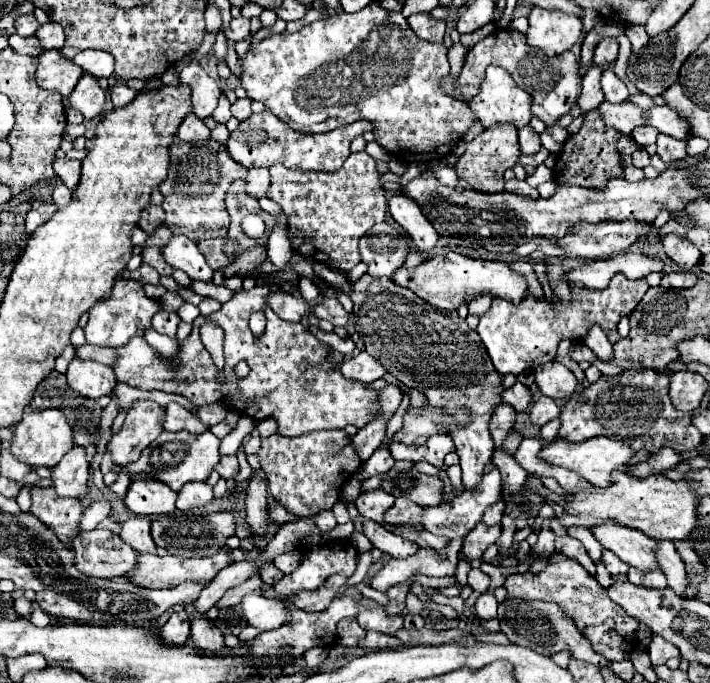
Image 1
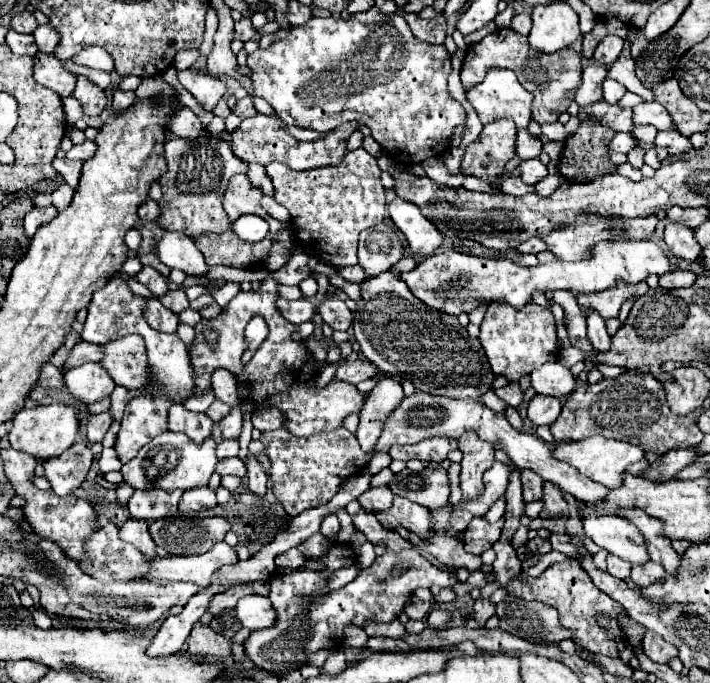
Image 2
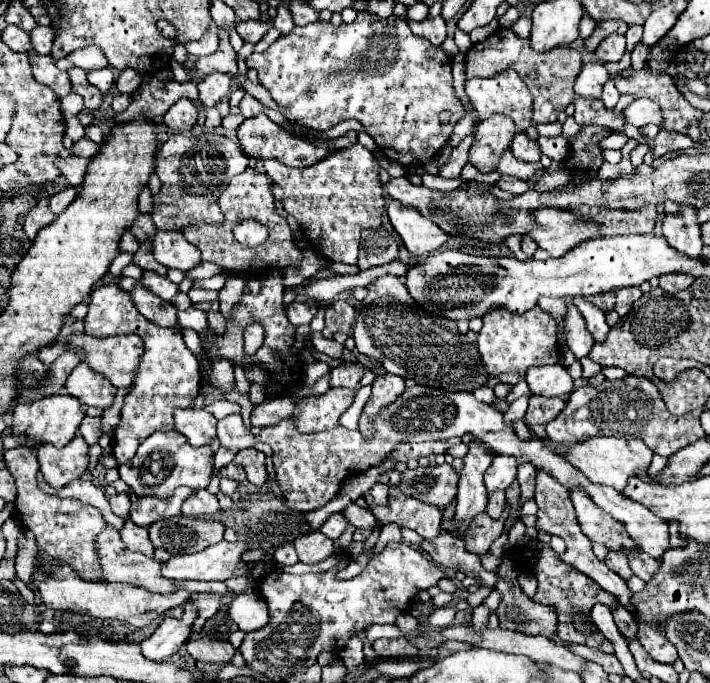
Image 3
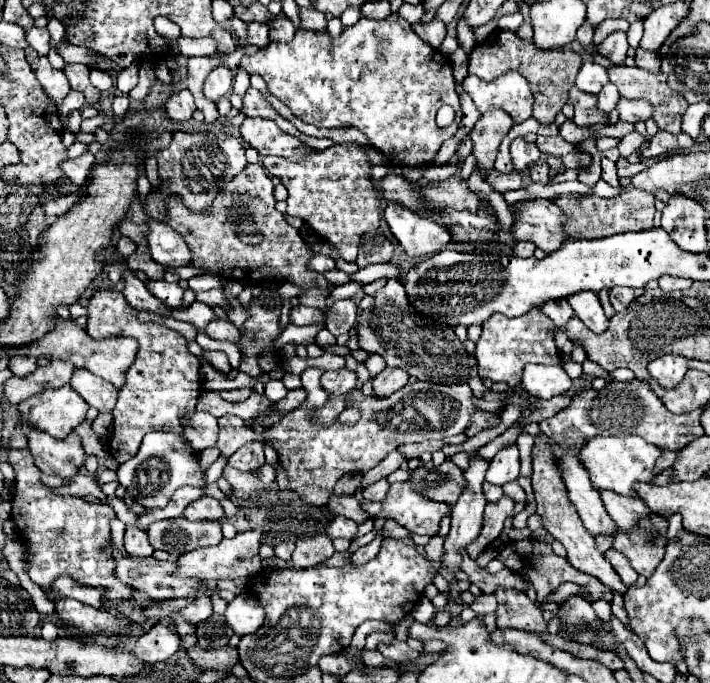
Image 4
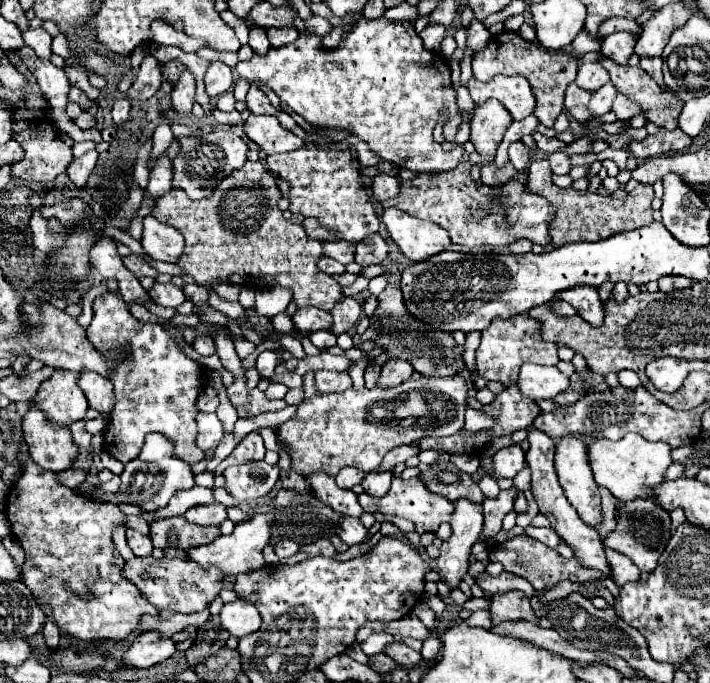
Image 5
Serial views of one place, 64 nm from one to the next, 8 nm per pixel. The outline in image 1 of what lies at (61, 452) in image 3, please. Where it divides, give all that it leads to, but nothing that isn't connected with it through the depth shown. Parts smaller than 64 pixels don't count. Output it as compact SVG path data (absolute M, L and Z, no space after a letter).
M74 446L64 458L56 464L56 468L50 468L52 482L56 488L58 496L72 496L72 498L84 498L88 494L88 474L90 474L90 464L86 460L86 450L82 446Z

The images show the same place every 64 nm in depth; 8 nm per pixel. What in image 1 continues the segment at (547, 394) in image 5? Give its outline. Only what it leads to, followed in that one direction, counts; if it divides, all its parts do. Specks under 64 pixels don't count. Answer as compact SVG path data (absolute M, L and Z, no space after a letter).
M552 360L552 362L536 368L534 378L536 378L538 390L544 396L550 396L554 400L570 398L576 392L576 384L578 384L576 376L558 360Z

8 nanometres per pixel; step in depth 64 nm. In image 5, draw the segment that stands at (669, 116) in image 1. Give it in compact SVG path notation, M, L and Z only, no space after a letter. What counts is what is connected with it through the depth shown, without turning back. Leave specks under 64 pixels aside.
M618 92L618 94L616 94L616 100L614 100L614 104L612 104L612 112L618 116L618 120L630 120L632 116L640 114L642 110L640 110L638 104L634 104L632 100L628 100L626 96L622 96L622 94Z

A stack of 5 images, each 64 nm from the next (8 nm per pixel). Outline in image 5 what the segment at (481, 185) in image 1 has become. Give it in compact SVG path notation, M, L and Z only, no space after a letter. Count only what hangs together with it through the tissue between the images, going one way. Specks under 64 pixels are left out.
M486 100L474 108L474 118L470 124L470 140L476 146L476 152L484 156L486 162L494 160L496 148L502 142L506 128L510 126L512 116L498 100Z

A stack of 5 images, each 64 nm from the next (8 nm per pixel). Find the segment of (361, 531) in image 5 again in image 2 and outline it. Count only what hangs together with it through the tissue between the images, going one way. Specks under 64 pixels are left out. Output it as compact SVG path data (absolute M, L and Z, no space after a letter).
M330 514L322 520L322 526L320 526L320 532L326 536L326 538L334 538L338 532L340 532L340 520L336 514Z

